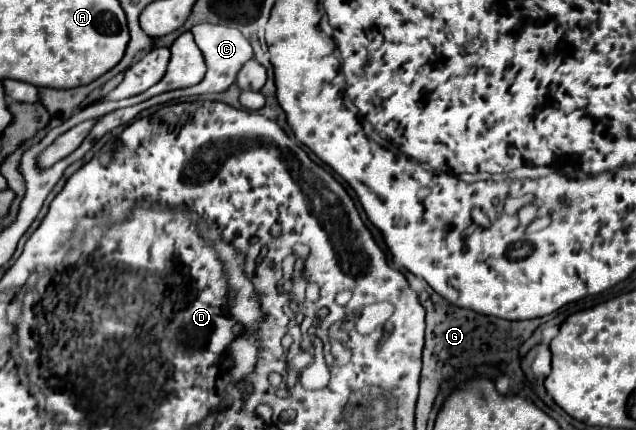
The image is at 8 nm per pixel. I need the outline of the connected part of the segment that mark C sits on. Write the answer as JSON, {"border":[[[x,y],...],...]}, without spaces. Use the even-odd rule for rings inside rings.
{"border":[[[200,23],[194,27],[194,39],[196,45],[200,47],[204,59],[206,59],[206,77],[202,83],[194,85],[194,95],[204,95],[204,93],[222,93],[226,91],[234,81],[242,65],[250,59],[254,59],[254,51],[250,41],[234,27],[230,25],[212,25],[212,23]]]}

